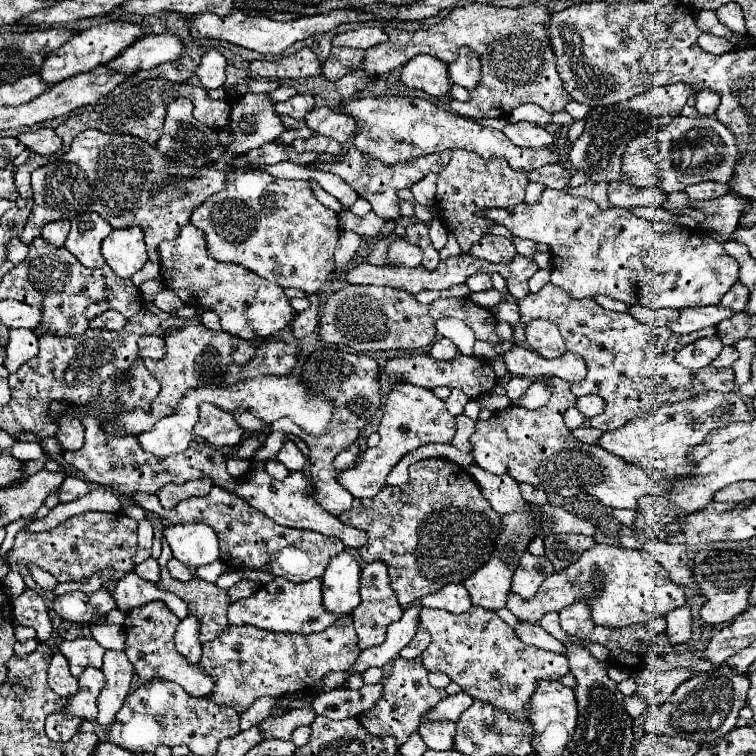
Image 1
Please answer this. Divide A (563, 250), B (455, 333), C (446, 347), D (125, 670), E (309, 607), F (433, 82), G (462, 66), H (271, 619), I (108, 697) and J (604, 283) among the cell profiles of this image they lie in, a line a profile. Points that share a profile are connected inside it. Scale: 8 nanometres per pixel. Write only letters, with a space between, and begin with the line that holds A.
A J
B
C
D I
E H
F
G

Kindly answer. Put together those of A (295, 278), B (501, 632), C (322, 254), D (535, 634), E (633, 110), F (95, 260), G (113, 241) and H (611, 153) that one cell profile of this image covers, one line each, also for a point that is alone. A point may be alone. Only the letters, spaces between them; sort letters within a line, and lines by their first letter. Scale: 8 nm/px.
A C
B
D
E H
F
G

